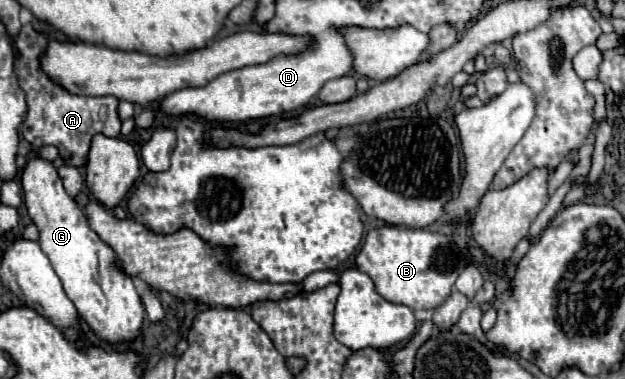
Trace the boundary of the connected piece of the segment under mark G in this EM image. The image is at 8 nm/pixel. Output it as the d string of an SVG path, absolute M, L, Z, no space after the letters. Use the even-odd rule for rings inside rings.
M40 157L30 159L22 171L20 183L28 215L40 231L38 243L44 255L52 261L54 271L64 283L66 295L76 305L92 333L106 343L128 343L140 337L146 315L140 295L132 285L132 279L116 267L114 251L100 241L100 237L90 229L84 211L64 191L54 165Z

